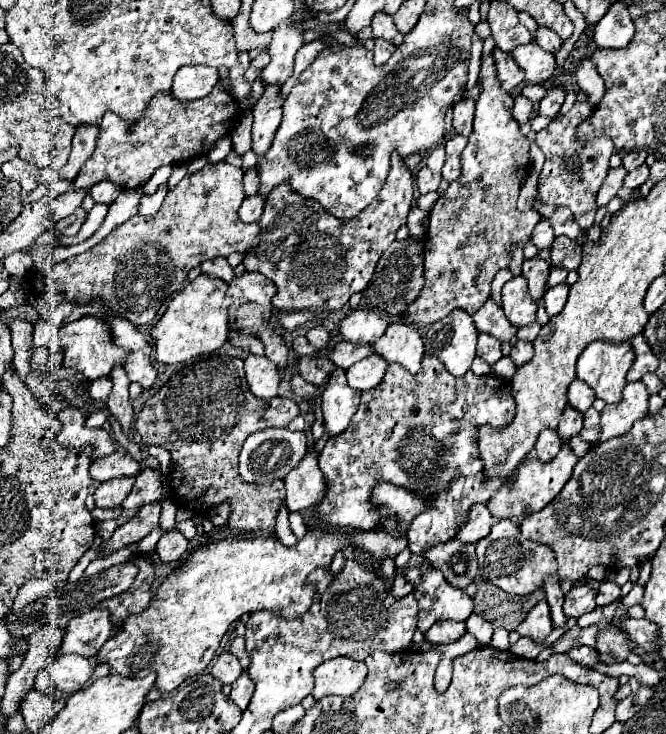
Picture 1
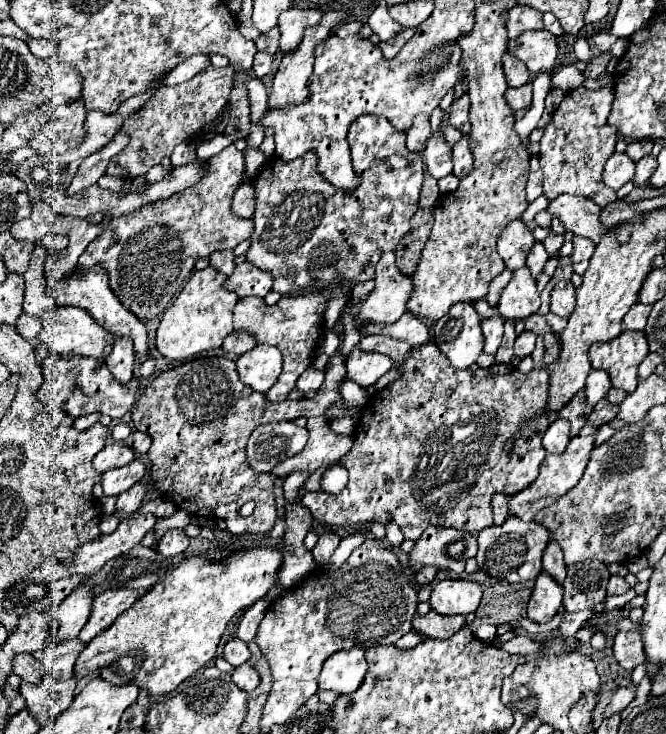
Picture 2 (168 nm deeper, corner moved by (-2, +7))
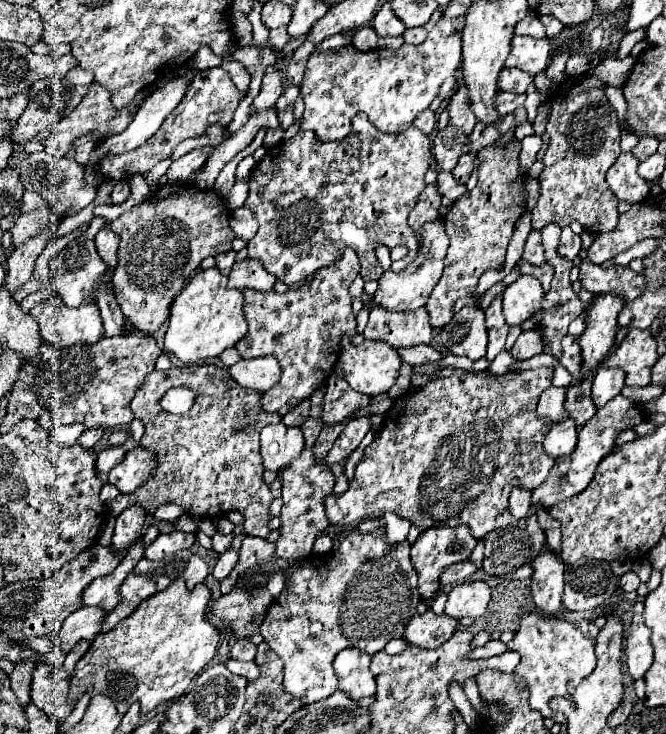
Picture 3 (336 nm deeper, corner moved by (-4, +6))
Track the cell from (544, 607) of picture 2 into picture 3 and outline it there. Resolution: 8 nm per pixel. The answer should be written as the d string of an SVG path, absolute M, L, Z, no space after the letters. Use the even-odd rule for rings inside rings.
M544 549L534 561L532 597L544 615L556 615L562 607L564 561L550 549Z

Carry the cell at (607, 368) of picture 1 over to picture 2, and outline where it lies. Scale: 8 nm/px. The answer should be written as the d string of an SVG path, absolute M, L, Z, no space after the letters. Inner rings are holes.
M622 332L618 338L590 346L588 360L594 370L606 370L614 388L622 388L628 394L636 390L636 368L648 352L644 332Z

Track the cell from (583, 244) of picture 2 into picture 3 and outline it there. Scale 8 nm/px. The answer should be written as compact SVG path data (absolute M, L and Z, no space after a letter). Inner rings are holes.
M584 259L580 265L580 281L582 287L592 293L612 293L626 301L636 299L640 289L644 289L644 277L634 273L630 267L612 265L604 269L588 259Z

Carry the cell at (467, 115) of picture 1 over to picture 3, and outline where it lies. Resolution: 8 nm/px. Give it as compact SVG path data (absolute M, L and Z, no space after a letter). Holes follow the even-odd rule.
M464 85L458 87L458 91L452 95L450 103L448 103L448 115L450 115L450 125L464 129L464 133L472 133L474 125L476 125L476 117L470 109L470 95L468 89Z

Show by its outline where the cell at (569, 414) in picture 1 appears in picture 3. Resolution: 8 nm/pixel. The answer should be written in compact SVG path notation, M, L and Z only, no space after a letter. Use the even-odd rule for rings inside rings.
M586 377L586 381L572 383L566 391L564 407L570 415L570 419L576 421L578 429L582 429L584 423L588 419L592 419L596 413L596 405L592 403L592 397L590 397L590 387L592 387L592 377Z

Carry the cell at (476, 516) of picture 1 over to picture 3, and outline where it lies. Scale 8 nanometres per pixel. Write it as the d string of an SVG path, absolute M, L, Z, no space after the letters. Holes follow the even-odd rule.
M514 489L510 495L510 513L514 517L528 517L530 513L530 497L532 497L532 489Z

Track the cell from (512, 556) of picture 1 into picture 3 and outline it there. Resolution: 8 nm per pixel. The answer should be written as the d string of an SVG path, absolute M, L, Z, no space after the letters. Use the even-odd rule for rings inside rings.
M528 515L524 519L514 519L506 527L496 527L484 537L486 553L482 569L488 575L502 577L502 579L526 579L532 577L532 561L538 557L538 553L544 549L544 531L540 529L536 515Z

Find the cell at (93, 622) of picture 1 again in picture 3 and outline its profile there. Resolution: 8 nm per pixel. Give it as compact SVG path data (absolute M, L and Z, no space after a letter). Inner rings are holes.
M130 573L122 585L122 591L120 595L124 597L124 601L120 601L120 605L108 613L106 617L106 623L104 623L104 631L110 631L114 629L122 619L126 619L144 599L152 597L156 593L156 581L152 581L152 577L148 575L136 575L136 573Z

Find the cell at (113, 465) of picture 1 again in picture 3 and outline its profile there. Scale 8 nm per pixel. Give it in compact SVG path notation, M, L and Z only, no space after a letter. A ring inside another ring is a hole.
M108 447L108 449L102 449L98 453L98 459L96 459L96 469L100 475L108 475L120 461L124 461L124 455L126 451L122 447Z

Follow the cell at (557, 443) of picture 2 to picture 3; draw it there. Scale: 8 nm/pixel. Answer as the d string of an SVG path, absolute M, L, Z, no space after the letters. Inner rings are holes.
M572 419L554 425L544 439L544 451L554 459L562 455L570 455L574 447L576 447L576 423Z

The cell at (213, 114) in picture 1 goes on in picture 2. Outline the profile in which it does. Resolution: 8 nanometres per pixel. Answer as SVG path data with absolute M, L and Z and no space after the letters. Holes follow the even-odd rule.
M212 66L206 68L202 76L194 76L194 80L182 82L178 86L160 86L156 94L140 110L132 112L126 118L124 132L128 134L130 142L120 154L116 154L110 160L106 174L122 180L126 178L132 180L136 176L142 176L152 166L160 164L162 158L170 156L178 144L194 140L196 136L204 134L226 106L234 82L236 82L236 74L230 66L226 68Z

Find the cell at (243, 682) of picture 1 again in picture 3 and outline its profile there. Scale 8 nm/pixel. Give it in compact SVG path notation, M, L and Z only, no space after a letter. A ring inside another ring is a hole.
M228 659L228 661L226 661L226 667L228 667L234 675L242 675L242 677L246 677L248 681L254 681L254 679L258 677L258 673L260 673L260 669L258 669L258 665L256 665L254 661Z

